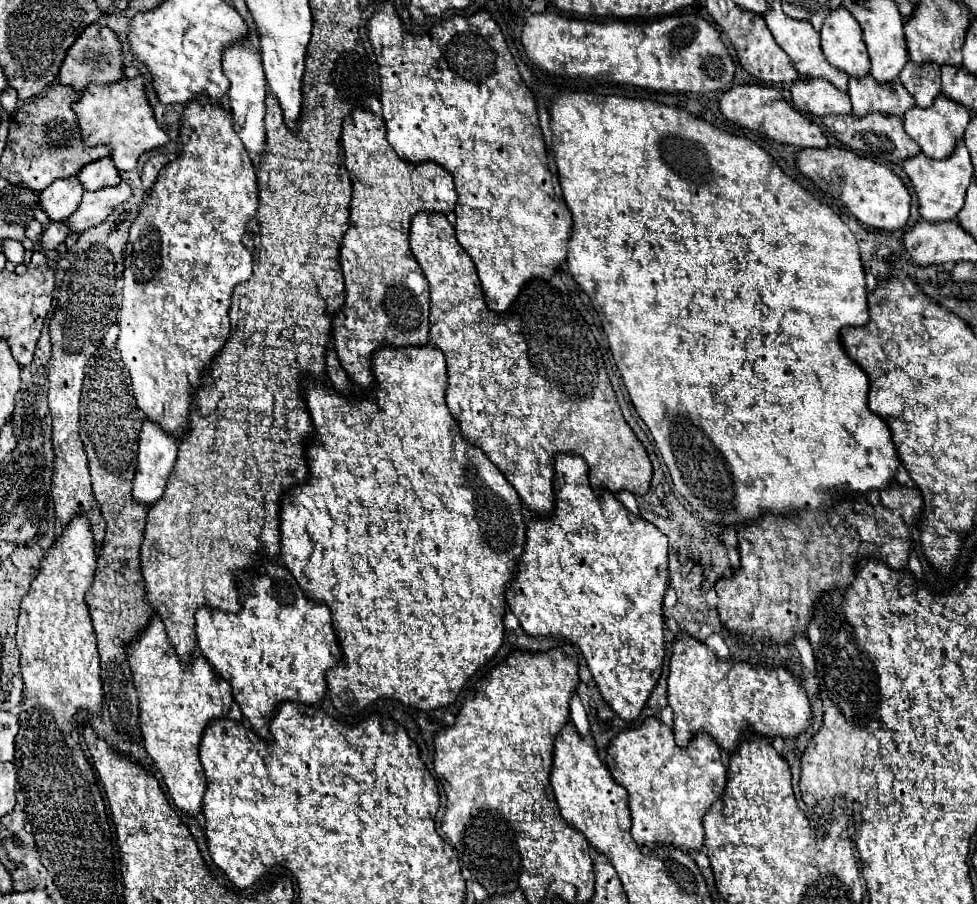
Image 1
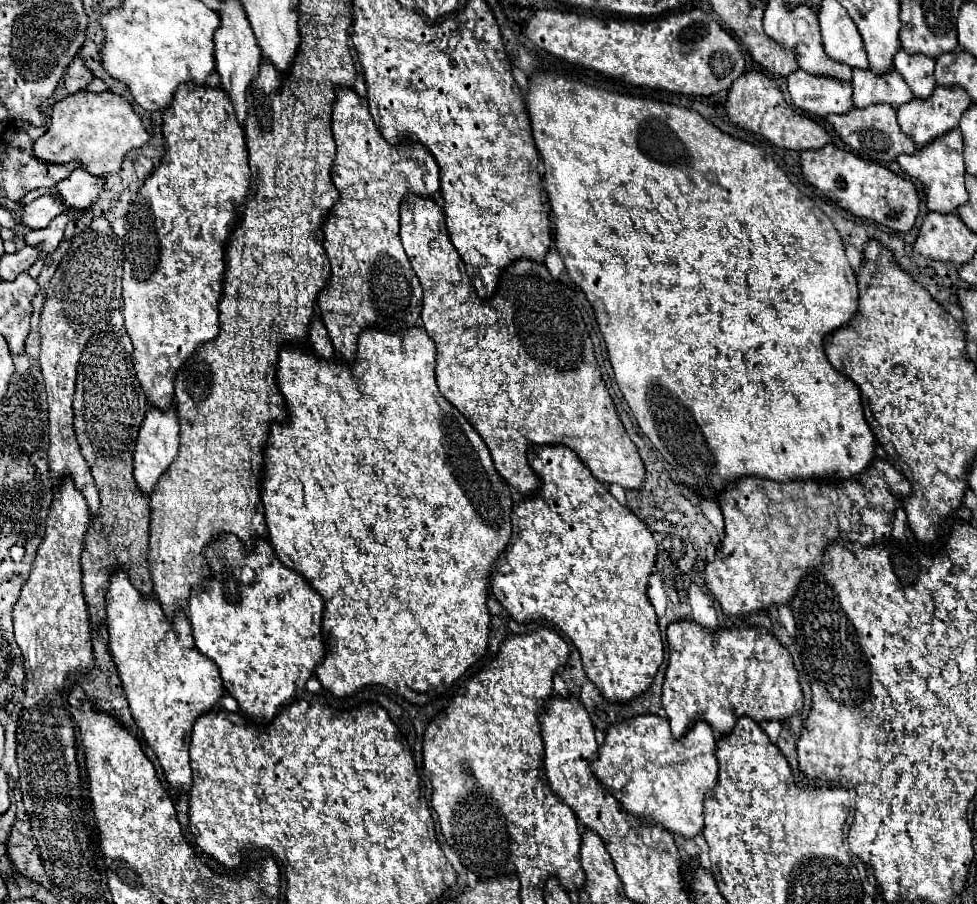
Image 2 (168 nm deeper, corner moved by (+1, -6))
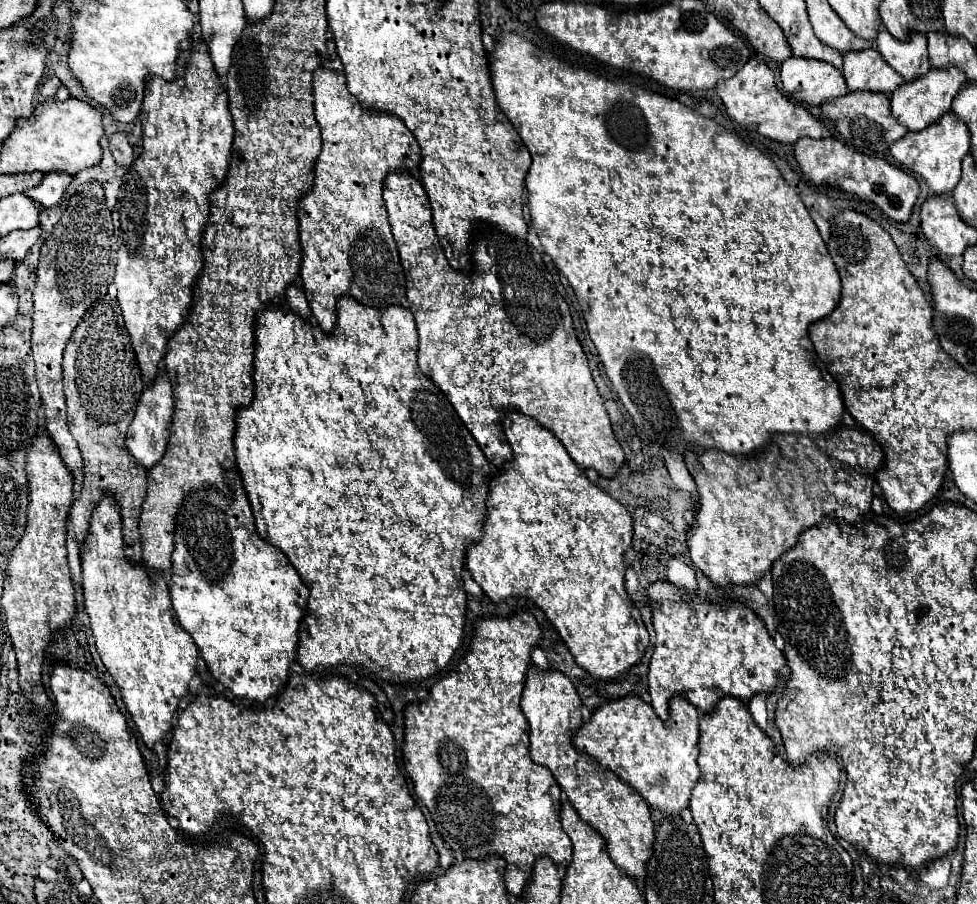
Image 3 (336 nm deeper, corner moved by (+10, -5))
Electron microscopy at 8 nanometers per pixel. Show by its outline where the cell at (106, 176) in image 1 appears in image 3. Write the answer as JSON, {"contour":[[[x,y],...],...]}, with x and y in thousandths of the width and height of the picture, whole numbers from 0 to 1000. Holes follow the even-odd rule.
{"contour":[[[54,189],[54,191],[48,191],[44,196],[44,200],[30,209],[26,216],[32,218],[34,222],[46,227],[46,229],[56,229],[62,225],[64,216],[67,216],[67,209],[75,202],[75,196],[71,191],[62,191],[62,189]]]}

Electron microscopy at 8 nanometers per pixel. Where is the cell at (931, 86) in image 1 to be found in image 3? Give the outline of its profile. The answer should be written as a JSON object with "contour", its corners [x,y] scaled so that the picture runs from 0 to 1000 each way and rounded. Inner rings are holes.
{"contour":[[[902,34],[896,52],[904,61],[908,72],[912,72],[928,92],[951,81],[953,76],[949,65],[949,41],[943,37],[934,37],[934,43],[930,48],[922,48],[908,34]]]}

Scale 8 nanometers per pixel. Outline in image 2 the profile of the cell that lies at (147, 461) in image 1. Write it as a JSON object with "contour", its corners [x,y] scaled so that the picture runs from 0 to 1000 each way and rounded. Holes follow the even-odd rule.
{"contour":[[[178,449],[174,454],[164,454],[164,451],[151,454],[151,458],[143,471],[139,493],[137,493],[137,529],[145,544],[154,546],[158,542],[162,529],[168,524],[168,520],[180,507],[182,487],[184,487],[182,480],[184,480],[184,471],[182,471],[182,458],[180,458]]]}

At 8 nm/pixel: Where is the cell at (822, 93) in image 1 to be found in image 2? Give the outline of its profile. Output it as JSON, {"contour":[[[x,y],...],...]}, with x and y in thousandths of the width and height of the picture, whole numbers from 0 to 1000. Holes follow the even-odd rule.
{"contour":[[[823,77],[811,80],[807,86],[807,102],[815,119],[831,128],[864,126],[872,119],[872,95],[870,91],[833,84]]]}

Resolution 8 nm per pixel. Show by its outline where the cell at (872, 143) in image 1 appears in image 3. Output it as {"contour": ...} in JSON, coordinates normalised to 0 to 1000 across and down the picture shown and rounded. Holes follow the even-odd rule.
{"contour":[[[867,103],[859,110],[842,114],[840,123],[855,136],[855,143],[869,163],[889,174],[906,174],[910,163],[928,147],[928,143],[912,129],[910,107],[906,103]]]}

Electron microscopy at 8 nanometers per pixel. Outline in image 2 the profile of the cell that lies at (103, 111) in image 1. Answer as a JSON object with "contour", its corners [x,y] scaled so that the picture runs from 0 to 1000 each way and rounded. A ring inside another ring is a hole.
{"contour":[[[80,102],[53,117],[51,137],[47,146],[35,157],[33,168],[43,179],[80,179],[94,195],[108,195],[123,188],[129,168],[147,162],[151,155],[154,148],[147,144],[143,128],[125,106],[115,102]]]}

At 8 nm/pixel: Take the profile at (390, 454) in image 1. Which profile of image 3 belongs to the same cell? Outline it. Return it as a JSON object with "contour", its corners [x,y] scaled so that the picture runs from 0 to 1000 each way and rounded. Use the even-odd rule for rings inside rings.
{"contour":[[[349,329],[345,335],[345,364],[335,371],[320,353],[306,353],[294,340],[271,340],[265,344],[261,362],[261,441],[243,457],[241,503],[243,517],[253,543],[261,583],[269,598],[286,605],[316,649],[316,669],[306,696],[304,731],[314,744],[324,744],[341,736],[372,736],[392,753],[402,758],[427,756],[443,749],[460,736],[466,720],[474,713],[478,656],[474,649],[474,627],[478,607],[492,598],[498,574],[498,550],[503,534],[503,514],[488,488],[474,470],[458,439],[427,406],[427,362],[419,342],[406,337],[382,342],[365,335],[361,329]]]}

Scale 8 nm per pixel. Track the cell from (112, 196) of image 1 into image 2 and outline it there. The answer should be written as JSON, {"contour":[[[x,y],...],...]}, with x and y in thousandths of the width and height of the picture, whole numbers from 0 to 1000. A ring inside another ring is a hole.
{"contour":[[[61,237],[59,241],[55,241],[47,252],[43,254],[33,254],[25,261],[25,268],[29,272],[37,272],[43,279],[55,279],[59,274],[59,268],[66,263],[66,252],[68,252],[70,239]]]}

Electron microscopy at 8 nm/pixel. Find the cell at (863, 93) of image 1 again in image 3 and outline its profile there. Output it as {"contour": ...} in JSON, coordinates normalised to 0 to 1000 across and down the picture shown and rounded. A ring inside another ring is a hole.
{"contour":[[[885,54],[877,59],[863,61],[863,85],[867,90],[867,98],[875,101],[892,101],[892,103],[914,103],[924,85],[918,83],[902,63],[898,54]]]}

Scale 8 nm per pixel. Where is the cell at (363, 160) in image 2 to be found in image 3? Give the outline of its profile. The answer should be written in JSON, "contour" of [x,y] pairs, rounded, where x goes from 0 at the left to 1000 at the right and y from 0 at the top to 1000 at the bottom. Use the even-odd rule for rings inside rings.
{"contour":[[[327,74],[320,81],[320,107],[322,132],[329,140],[331,163],[322,180],[322,205],[316,216],[306,225],[306,262],[310,273],[308,309],[310,322],[316,333],[318,346],[333,368],[341,368],[345,357],[345,333],[351,326],[361,326],[376,340],[398,340],[415,333],[417,309],[408,289],[408,278],[396,247],[396,231],[392,225],[392,200],[398,191],[417,187],[429,189],[431,163],[412,134],[398,125],[374,123],[367,112],[355,101],[353,85],[349,81]]]}

